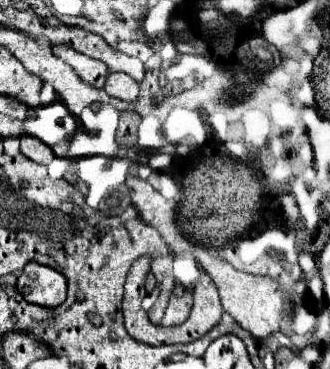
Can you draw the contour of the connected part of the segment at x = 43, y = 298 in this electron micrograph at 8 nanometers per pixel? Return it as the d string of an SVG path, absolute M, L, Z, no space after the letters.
M27 263L23 275L17 279L17 289L27 303L39 307L59 307L67 295L67 279L51 267Z

